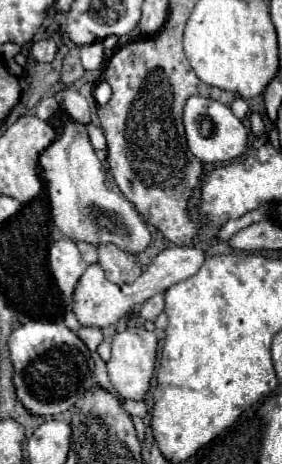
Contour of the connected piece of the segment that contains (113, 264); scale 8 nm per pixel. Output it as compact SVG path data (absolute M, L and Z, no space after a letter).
M114 243L98 245L98 263L104 269L106 277L114 283L130 283L142 273L138 255L126 253Z

